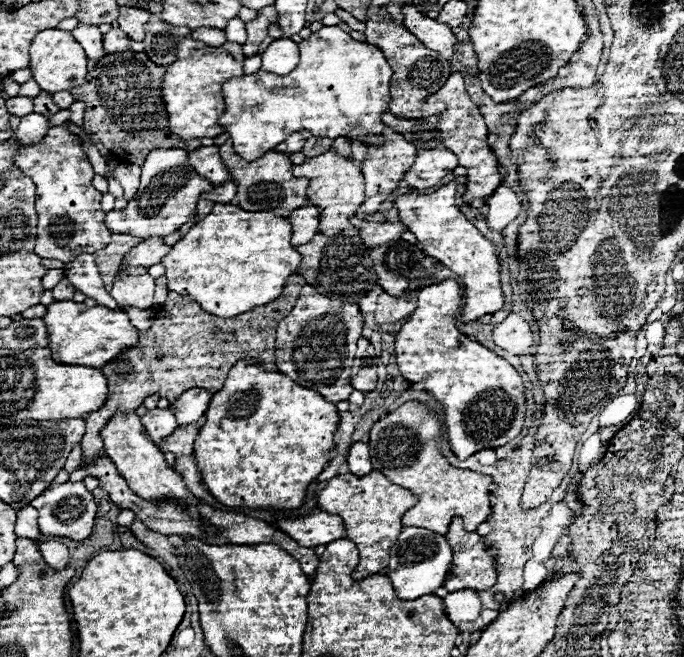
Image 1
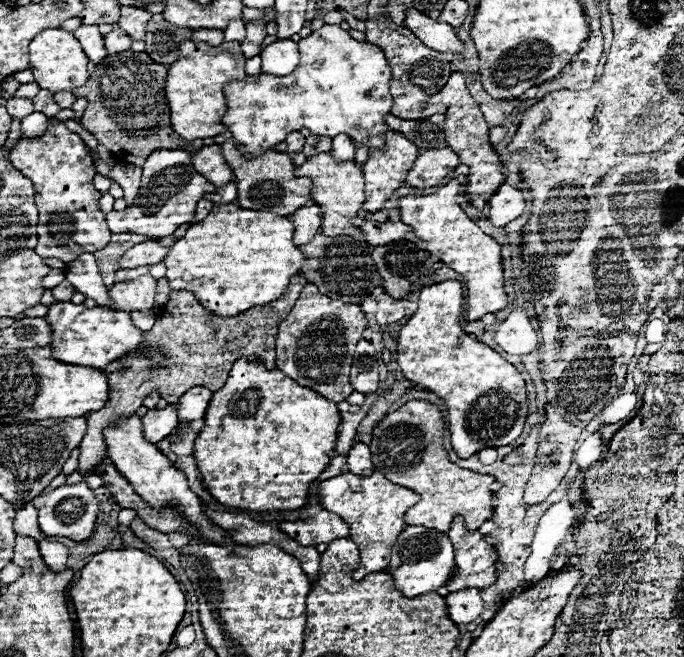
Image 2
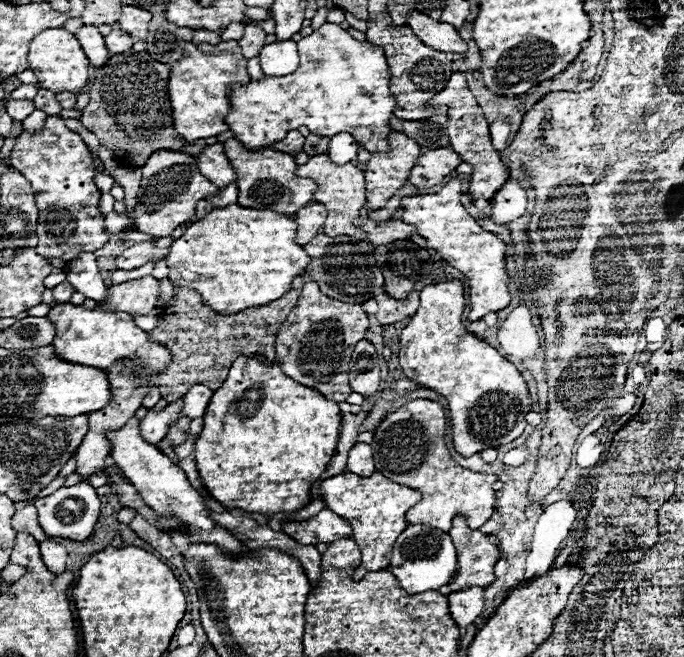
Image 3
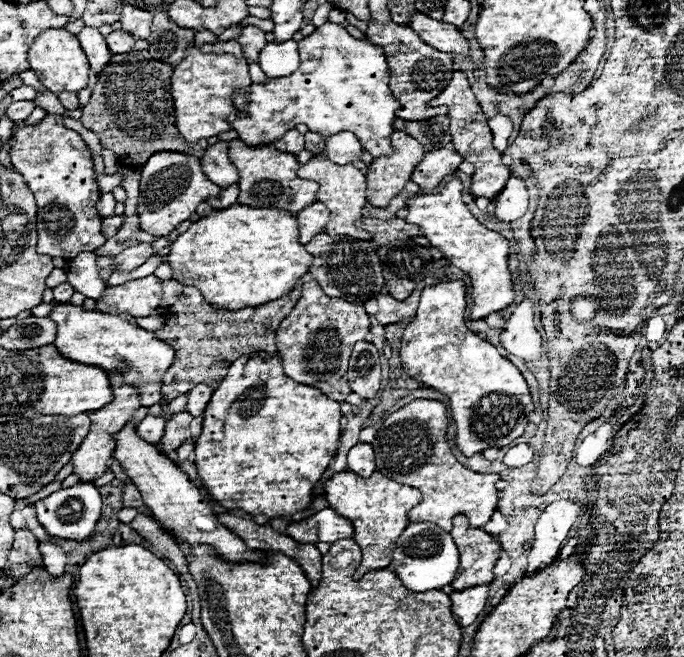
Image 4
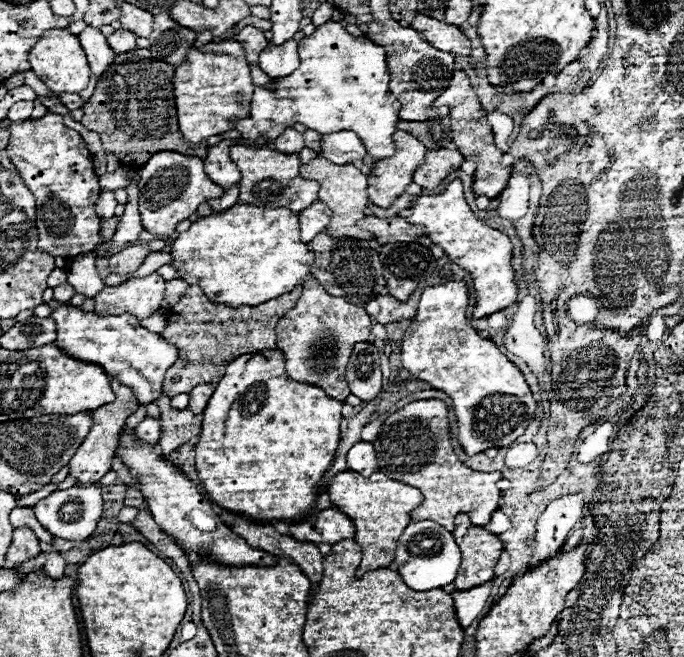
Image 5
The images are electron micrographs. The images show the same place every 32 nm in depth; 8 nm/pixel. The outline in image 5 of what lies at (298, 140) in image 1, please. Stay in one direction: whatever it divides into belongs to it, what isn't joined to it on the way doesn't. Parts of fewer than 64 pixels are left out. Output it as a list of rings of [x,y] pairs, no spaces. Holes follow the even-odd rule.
[[[286,128],[280,136],[278,136],[278,140],[274,140],[274,148],[278,150],[278,152],[294,152],[294,154],[298,154],[302,148],[304,148],[304,138],[302,138],[302,134],[300,132],[296,132],[294,128]]]

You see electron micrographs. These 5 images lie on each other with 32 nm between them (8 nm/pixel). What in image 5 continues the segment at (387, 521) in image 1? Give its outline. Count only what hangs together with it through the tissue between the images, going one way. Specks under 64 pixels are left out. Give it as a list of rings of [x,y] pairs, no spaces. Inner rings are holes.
[[[340,472],[328,484],[328,496],[334,506],[348,514],[356,524],[356,542],[362,546],[362,564],[356,570],[356,576],[362,578],[366,572],[376,568],[386,568],[394,562],[394,550],[402,530],[410,524],[410,510],[418,508],[424,502],[424,496],[408,484],[386,478],[382,472],[372,474],[370,478],[360,476],[358,472]]]

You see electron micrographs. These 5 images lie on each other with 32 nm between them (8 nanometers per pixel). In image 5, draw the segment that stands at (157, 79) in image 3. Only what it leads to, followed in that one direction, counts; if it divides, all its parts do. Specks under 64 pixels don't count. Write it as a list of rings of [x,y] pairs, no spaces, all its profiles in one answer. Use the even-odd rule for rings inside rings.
[[[148,48],[130,50],[130,54],[118,54],[110,64],[110,68],[98,80],[92,98],[82,108],[84,110],[82,124],[114,126],[114,128],[88,128],[88,130],[98,132],[104,148],[116,154],[118,160],[128,166],[142,166],[152,154],[162,150],[204,158],[208,154],[208,144],[188,142],[178,128],[172,78],[174,78],[174,66],[152,58]]]

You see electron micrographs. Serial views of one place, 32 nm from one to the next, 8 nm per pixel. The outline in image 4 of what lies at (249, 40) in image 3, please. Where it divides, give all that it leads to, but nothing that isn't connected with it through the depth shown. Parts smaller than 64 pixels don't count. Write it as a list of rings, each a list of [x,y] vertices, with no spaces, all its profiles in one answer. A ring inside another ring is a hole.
[[[246,26],[246,28],[242,28],[242,32],[240,32],[240,36],[236,38],[236,42],[242,44],[244,56],[246,56],[248,60],[258,60],[260,50],[268,44],[266,38],[264,38],[264,32],[262,32],[260,28],[256,28],[256,26]]]

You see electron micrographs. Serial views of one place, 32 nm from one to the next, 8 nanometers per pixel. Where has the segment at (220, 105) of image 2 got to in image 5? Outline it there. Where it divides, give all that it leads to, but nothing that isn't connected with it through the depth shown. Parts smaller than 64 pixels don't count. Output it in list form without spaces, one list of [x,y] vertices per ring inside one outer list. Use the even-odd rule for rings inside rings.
[[[210,42],[206,46],[192,48],[186,60],[176,66],[174,96],[178,108],[180,132],[194,144],[208,140],[210,136],[234,130],[234,122],[248,118],[248,106],[254,92],[250,64],[246,62],[244,48],[234,42]]]

